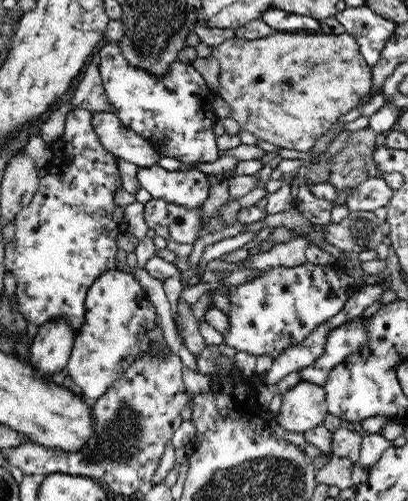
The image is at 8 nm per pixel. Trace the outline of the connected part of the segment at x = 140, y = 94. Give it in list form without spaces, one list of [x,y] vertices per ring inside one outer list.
[[[107,43],[98,53],[100,77],[113,112],[135,134],[160,145],[159,155],[183,163],[212,162],[221,156],[213,130],[216,114],[211,105],[214,94],[192,64],[180,60],[171,64],[167,75],[156,77],[128,65],[119,43]]]

